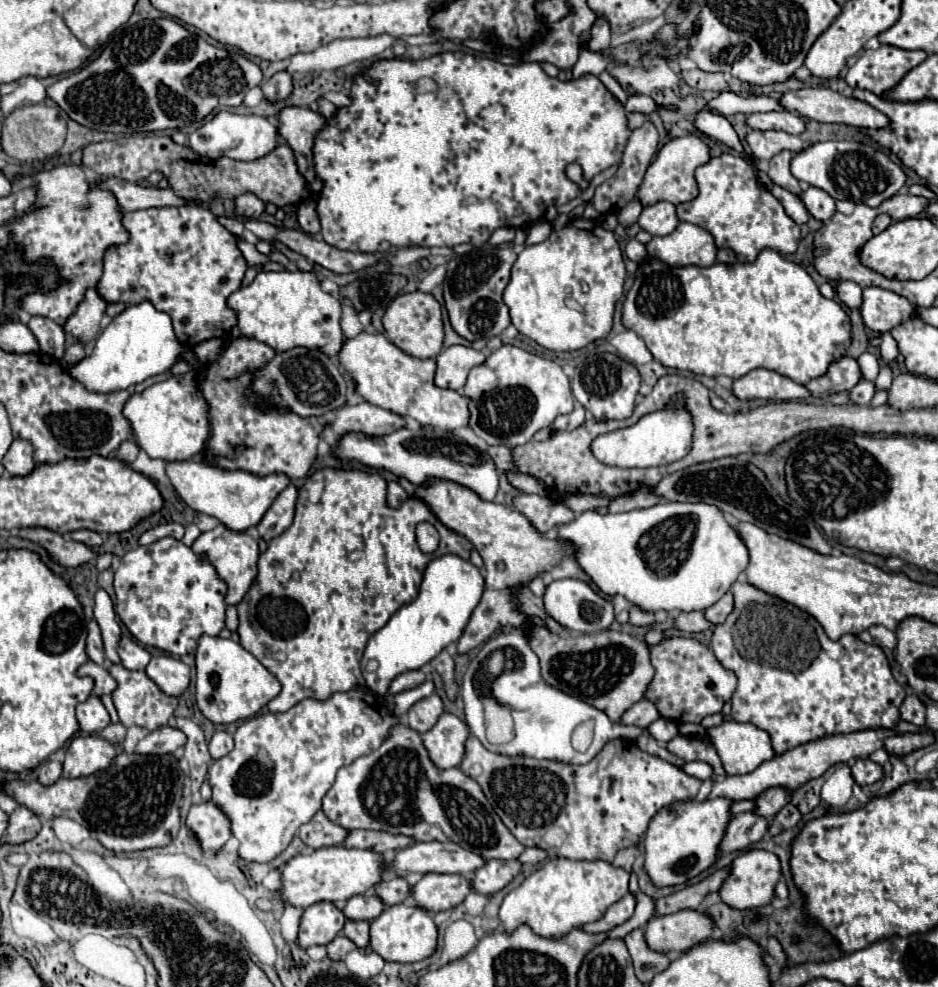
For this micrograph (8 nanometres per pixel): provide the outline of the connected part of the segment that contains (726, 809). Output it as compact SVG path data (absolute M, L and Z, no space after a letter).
M708 798L704 802L684 800L662 808L662 812L654 816L644 836L644 868L656 886L686 884L686 880L696 878L716 862L722 832L726 832L726 824L732 816L732 804L734 802L726 798Z

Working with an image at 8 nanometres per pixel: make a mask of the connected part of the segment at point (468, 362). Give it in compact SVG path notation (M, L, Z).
M450 346L438 356L438 368L436 368L436 386L440 388L452 388L460 390L466 384L468 372L486 362L486 354L472 350L468 346Z

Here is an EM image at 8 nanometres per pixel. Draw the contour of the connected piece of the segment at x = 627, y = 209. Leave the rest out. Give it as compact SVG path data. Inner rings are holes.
M634 198L628 206L624 206L624 208L618 212L618 222L624 224L624 226L630 226L630 224L634 224L634 222L638 220L638 216L640 216L642 210L644 210L642 202L640 202L638 198Z

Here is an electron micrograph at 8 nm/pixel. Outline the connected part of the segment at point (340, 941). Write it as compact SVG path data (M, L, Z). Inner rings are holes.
M337 935L334 940L327 944L327 956L332 960L343 960L348 954L356 948L356 944L352 940L346 940L346 936Z

